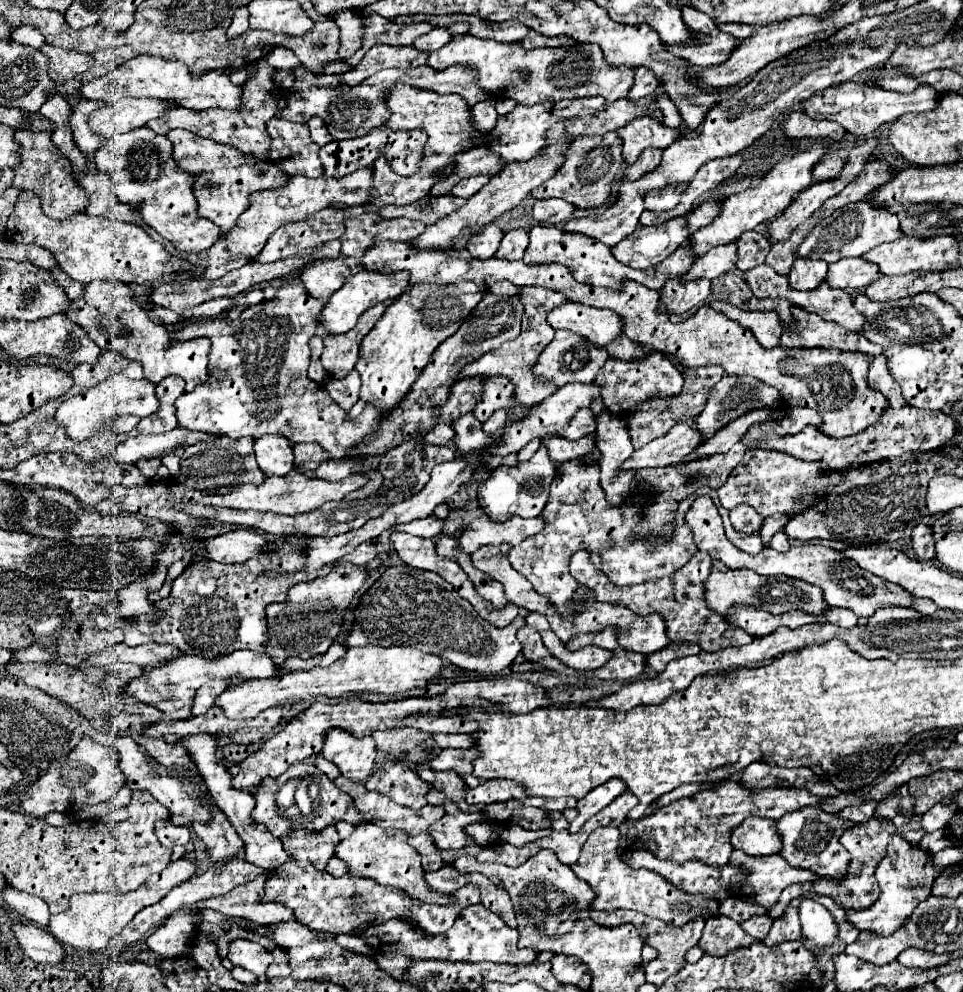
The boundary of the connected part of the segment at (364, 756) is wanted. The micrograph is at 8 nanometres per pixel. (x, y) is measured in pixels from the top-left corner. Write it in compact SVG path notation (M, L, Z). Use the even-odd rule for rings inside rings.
M331 728L325 736L323 758L333 762L341 774L355 782L365 782L375 762L375 742L371 736L355 738L345 730Z

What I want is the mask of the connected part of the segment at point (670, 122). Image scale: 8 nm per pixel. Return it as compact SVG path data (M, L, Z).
M659 96L657 98L657 106L663 110L663 126L667 128L677 128L679 126L679 110L675 108L675 104L667 98L667 96Z

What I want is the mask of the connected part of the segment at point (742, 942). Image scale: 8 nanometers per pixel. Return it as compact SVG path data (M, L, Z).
M717 916L705 922L705 930L699 940L699 948L707 954L723 956L735 948L749 946L751 942L755 940L749 934L743 934L741 926L735 920L727 916Z

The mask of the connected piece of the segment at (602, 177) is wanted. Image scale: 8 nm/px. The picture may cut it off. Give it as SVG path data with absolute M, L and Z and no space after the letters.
M607 132L605 136L583 136L579 140L573 140L569 144L569 150L565 150L565 162L561 170L555 172L553 178L549 178L543 186L531 192L537 200L543 198L563 198L571 202L575 208L603 208L609 200L611 186L615 180L615 174L623 168L623 156L621 156L621 140L615 132Z

